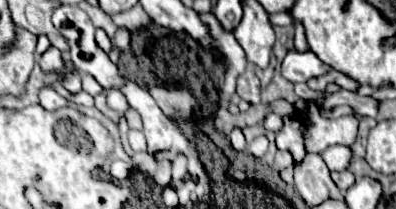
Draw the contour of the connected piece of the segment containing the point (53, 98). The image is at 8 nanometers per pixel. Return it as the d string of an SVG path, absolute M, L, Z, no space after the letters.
M47 87L39 89L39 103L41 103L47 111L55 111L55 109L59 109L59 107L69 105L67 99L63 99L59 93L55 93L53 89L47 89Z

